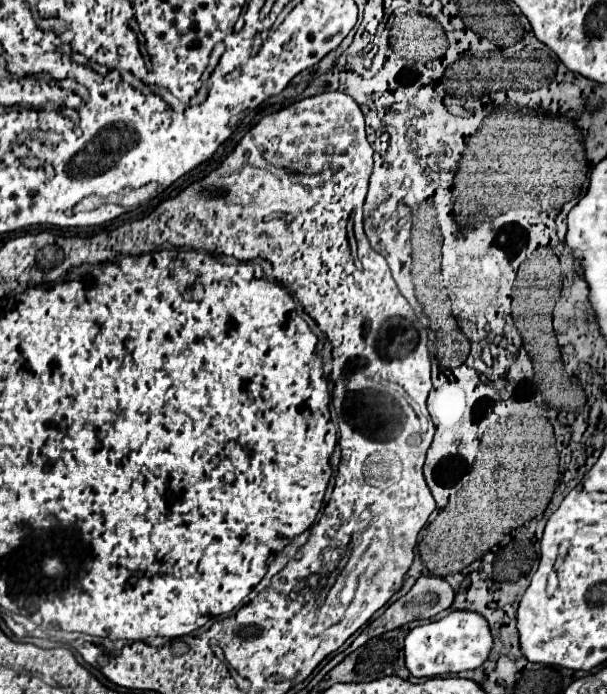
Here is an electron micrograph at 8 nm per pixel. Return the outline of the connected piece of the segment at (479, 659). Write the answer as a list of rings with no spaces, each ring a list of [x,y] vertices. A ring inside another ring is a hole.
[[[453,610],[445,618],[413,628],[405,638],[405,664],[417,678],[433,678],[479,668],[493,652],[493,634],[489,622],[473,610]]]

